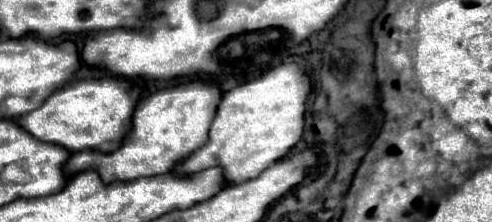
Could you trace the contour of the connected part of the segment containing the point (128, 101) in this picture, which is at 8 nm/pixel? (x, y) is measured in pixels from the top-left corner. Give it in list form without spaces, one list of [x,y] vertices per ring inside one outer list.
[[[119,77],[81,79],[69,82],[65,87],[57,89],[57,93],[51,93],[41,107],[33,109],[27,115],[21,115],[17,123],[23,129],[29,129],[29,133],[33,133],[33,137],[39,141],[61,145],[69,151],[113,151],[121,145],[129,129],[137,99],[139,87],[133,81]]]

